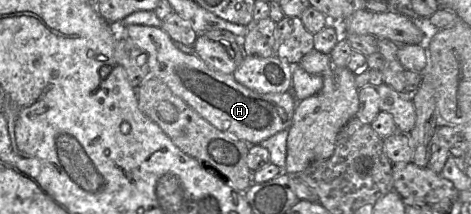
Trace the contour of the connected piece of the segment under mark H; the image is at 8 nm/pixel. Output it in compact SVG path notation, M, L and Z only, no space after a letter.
M132 24L125 27L125 32L147 54L150 76L164 82L175 95L217 129L255 145L291 127L297 106L292 91L254 92L237 82L232 74L213 69L195 53L179 50L162 27Z

